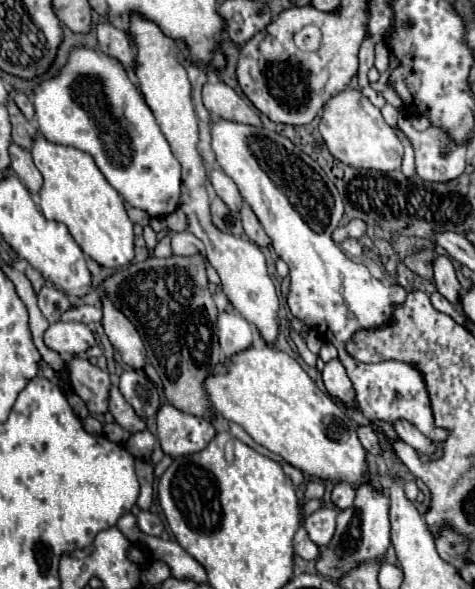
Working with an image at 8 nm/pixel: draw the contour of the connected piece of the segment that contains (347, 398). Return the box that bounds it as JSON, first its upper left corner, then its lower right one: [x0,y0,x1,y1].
[321,360,355,406]

